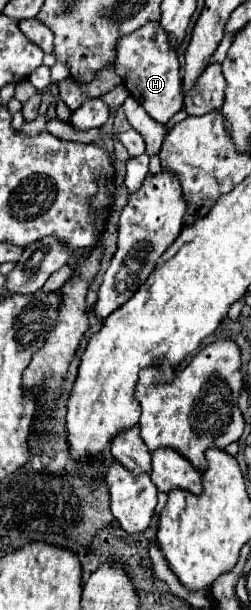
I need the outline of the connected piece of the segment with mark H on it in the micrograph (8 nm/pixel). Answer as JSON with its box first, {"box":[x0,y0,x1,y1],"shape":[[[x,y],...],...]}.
{"box":[115,21,183,123],"shape":[[[159,21],[145,23],[133,33],[119,37],[117,55],[115,55],[115,73],[123,79],[127,91],[143,105],[143,109],[155,121],[167,123],[177,111],[183,109],[177,47],[171,45],[169,35]]]}

